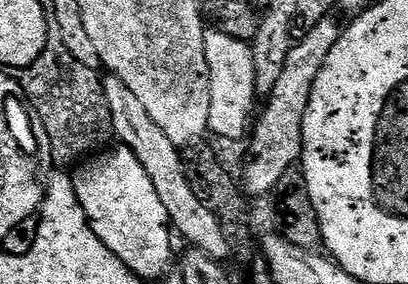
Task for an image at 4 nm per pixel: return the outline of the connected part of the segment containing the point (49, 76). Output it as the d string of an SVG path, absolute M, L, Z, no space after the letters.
M56 28L48 30L47 45L39 57L30 66L18 72L18 80L25 87L25 95L33 107L41 125L44 138L47 140L48 154L59 163L78 162L89 152L98 150L106 144L106 137L112 134L111 114L108 109L108 101L104 95L103 82L100 74L89 67L78 63L72 57L69 49L66 49L62 40L61 31Z

